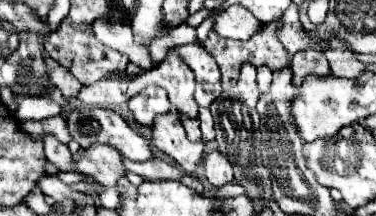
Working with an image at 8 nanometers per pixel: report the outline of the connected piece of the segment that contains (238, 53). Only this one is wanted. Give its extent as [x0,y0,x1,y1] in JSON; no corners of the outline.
[203,20,289,90]

